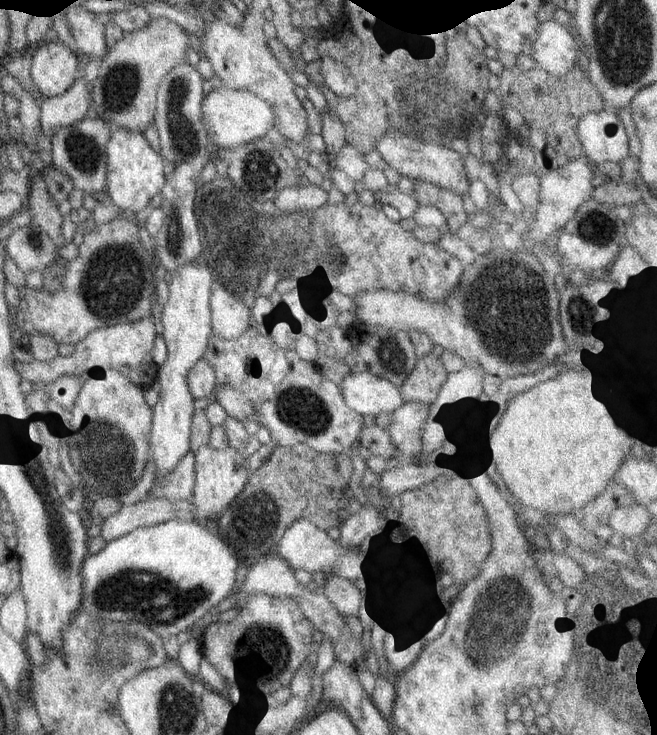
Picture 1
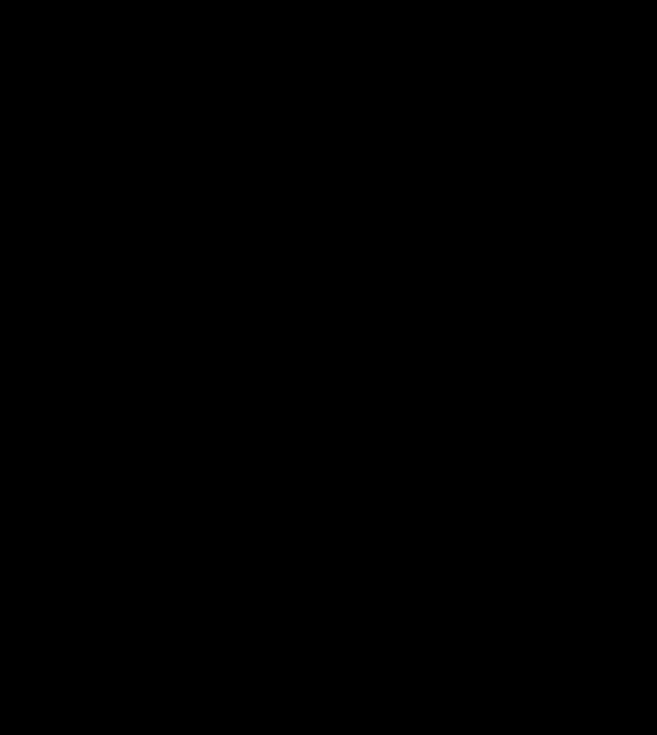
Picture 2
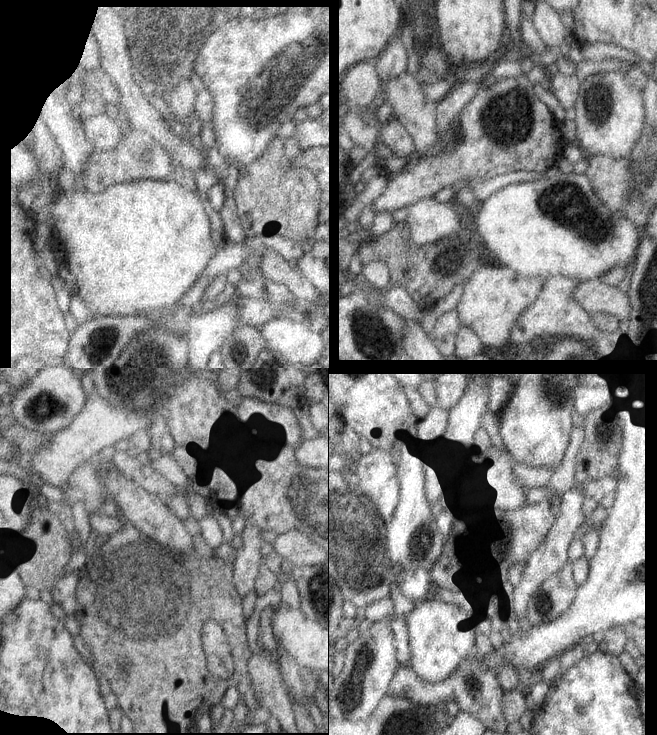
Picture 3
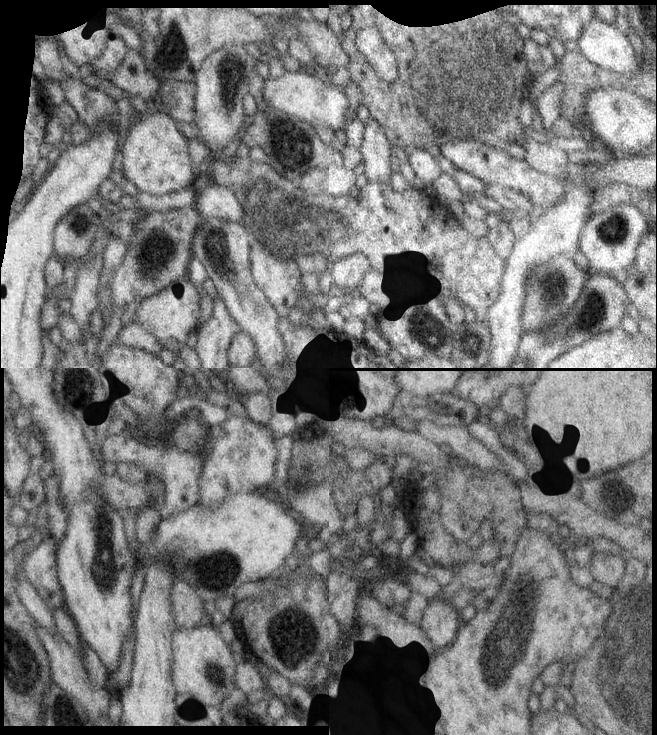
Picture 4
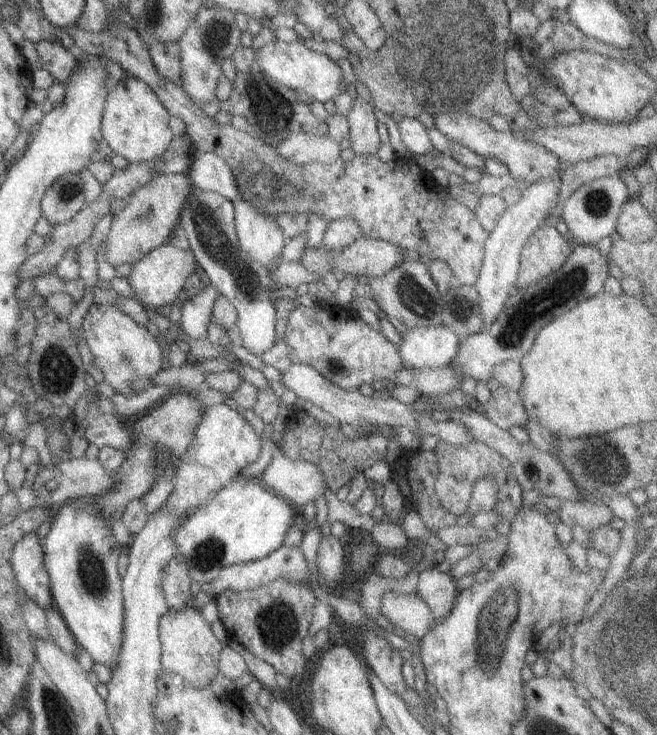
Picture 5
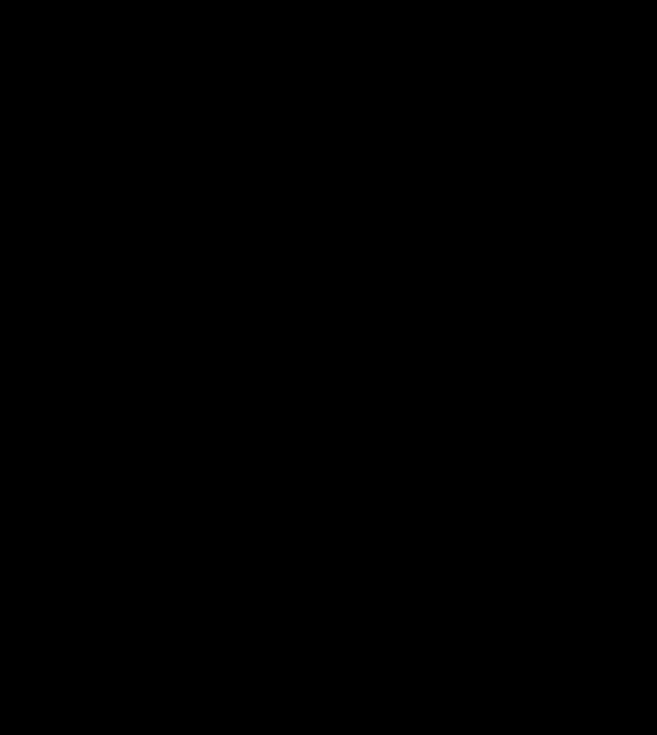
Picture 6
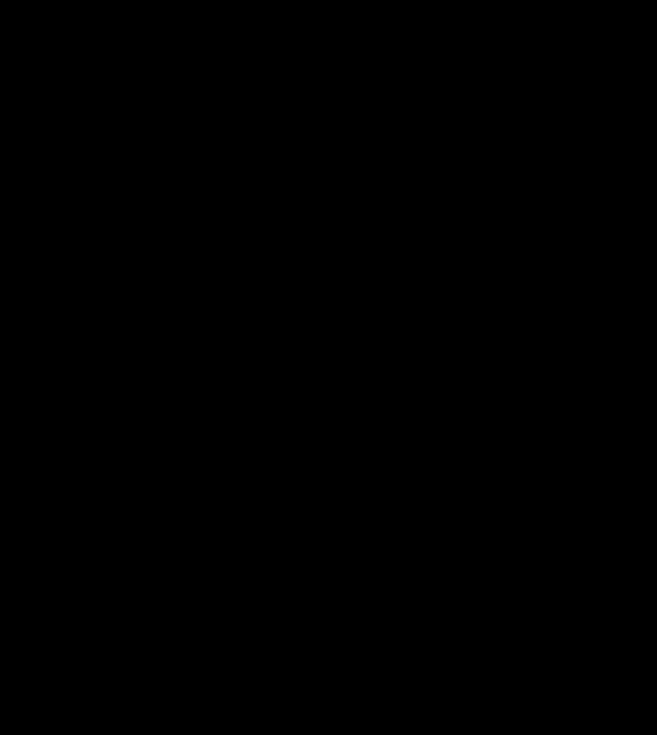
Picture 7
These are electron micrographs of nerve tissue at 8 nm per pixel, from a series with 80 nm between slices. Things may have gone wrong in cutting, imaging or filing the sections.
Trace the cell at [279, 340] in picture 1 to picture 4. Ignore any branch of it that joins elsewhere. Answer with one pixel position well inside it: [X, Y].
[347, 272]

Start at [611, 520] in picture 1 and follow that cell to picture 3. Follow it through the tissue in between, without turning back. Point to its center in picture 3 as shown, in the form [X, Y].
[104, 133]

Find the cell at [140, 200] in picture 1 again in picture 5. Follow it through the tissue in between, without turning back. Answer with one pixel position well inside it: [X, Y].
[135, 124]

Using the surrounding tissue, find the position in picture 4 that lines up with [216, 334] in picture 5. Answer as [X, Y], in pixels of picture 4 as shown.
[233, 367]

